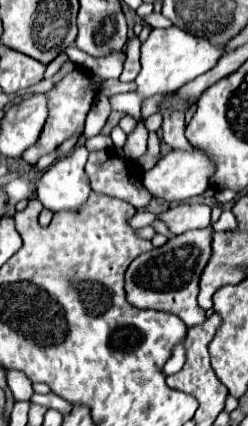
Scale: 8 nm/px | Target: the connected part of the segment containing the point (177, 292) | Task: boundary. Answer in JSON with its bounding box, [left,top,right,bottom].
[126,227,212,327]

